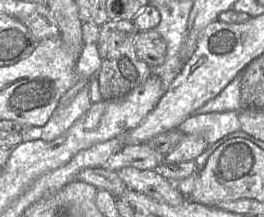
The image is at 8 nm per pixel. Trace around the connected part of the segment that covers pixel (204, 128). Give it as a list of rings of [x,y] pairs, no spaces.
[[[237,111],[194,114],[187,118],[178,129],[183,134],[201,135],[208,145],[225,135],[241,130]]]

